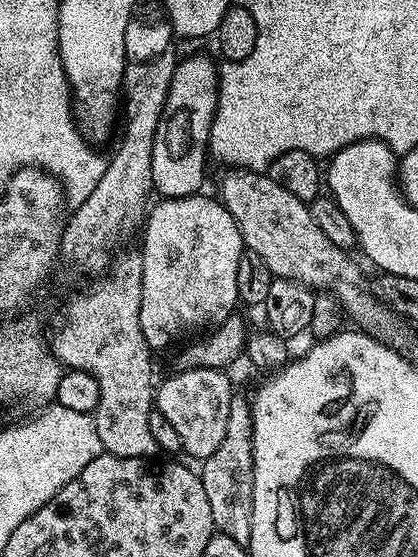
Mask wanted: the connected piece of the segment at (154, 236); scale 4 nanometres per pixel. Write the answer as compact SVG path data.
M195 195L193 197L168 197L159 200L158 206L151 208L144 217L144 230L146 234L142 237L140 252L142 255L142 298L140 299L140 327L144 331L144 339L149 343L151 350L166 349L173 341L178 341L181 337L190 336L190 339L197 338L207 331L224 324L226 320L235 312L234 309L240 305L237 293L236 275L239 270L239 262L244 246L240 227L236 227L236 219L232 219L230 212L222 206L221 200L210 197Z

